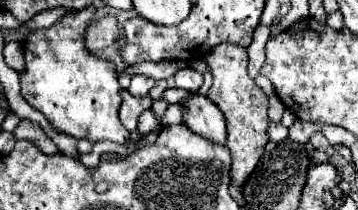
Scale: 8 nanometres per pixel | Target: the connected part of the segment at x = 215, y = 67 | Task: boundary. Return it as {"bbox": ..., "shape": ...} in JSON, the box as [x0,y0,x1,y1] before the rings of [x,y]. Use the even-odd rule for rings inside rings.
{"bbox":[204,44,268,184],"shape":[[[220,44],[210,50],[210,54],[204,58],[210,66],[210,72],[214,76],[214,84],[208,90],[208,98],[222,110],[226,124],[228,124],[228,142],[226,146],[232,152],[232,180],[236,184],[244,184],[250,172],[256,168],[264,146],[268,142],[266,128],[268,128],[268,96],[254,84],[254,80],[248,76],[248,54],[242,46],[232,44]]]}

